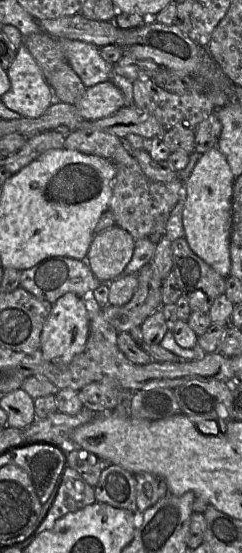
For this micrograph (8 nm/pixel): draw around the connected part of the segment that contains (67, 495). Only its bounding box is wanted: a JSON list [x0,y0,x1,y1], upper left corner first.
[32,466,96,537]

